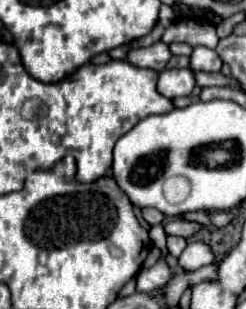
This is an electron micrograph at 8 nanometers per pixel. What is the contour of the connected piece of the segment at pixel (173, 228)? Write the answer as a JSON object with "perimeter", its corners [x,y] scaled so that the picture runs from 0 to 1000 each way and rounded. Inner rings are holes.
{"perimeter":[[[715,706],[715,712],[699,712],[667,731],[675,757],[707,757],[707,764],[740,764],[740,770],[764,770],[764,764],[797,757],[821,738],[829,731],[805,725],[805,718],[756,718],[756,712],[732,712],[732,706]]]}

